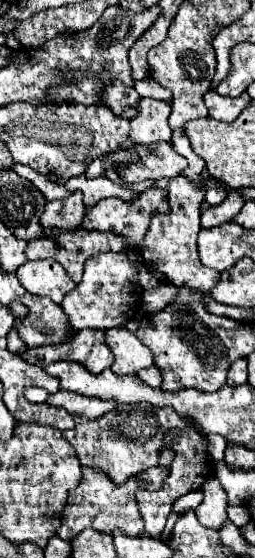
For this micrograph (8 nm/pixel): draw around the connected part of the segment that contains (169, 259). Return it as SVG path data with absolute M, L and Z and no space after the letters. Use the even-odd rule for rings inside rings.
M179 176L169 182L167 192L169 192L167 200L169 200L171 212L169 216L163 216L163 214L153 216L143 240L141 258L145 264L161 272L169 284L191 286L191 288L209 292L219 282L219 272L205 268L199 262L199 254L197 254L197 234L201 230L199 216L201 216L201 204L203 204L203 190L199 190L199 186L191 186L187 178Z

